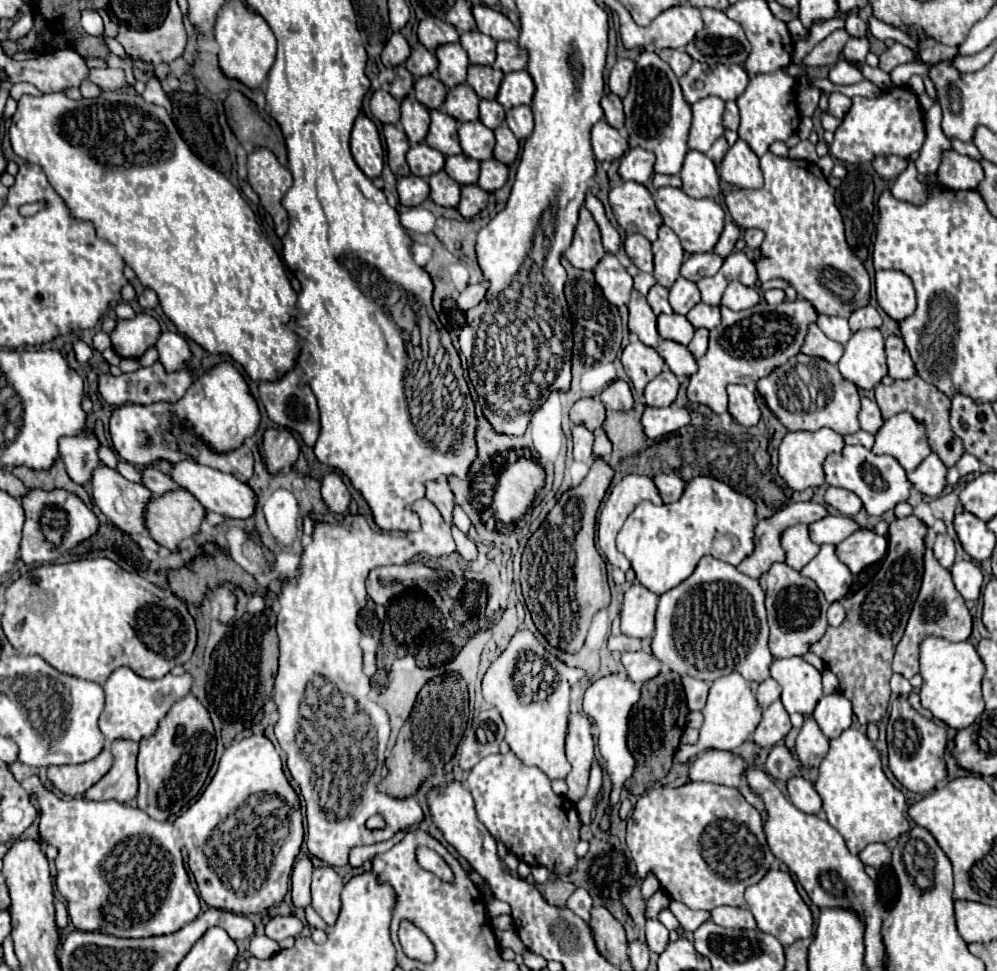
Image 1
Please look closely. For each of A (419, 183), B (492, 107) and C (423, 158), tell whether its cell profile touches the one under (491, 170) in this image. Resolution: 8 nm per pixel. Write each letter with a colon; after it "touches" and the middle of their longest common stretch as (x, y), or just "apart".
A: apart
B: apart
C: apart

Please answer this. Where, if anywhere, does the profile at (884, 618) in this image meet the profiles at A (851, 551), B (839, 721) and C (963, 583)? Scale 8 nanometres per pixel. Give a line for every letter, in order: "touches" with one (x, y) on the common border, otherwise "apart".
A: touches (886, 547)
B: touches (848, 700)
C: apart

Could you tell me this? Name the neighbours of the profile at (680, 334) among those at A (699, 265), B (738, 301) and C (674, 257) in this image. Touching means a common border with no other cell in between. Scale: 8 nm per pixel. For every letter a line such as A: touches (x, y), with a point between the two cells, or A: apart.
A: apart
B: apart
C: apart

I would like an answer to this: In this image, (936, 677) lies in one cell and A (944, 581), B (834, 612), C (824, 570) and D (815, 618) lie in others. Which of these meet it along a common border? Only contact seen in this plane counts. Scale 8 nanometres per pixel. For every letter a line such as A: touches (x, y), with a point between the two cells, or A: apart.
A: touches (937, 637)
B: apart
C: apart
D: apart

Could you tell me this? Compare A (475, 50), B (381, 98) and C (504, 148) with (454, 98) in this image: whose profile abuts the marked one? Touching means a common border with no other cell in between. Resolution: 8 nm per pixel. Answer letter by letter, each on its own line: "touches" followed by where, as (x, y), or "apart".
A: apart
B: apart
C: apart

